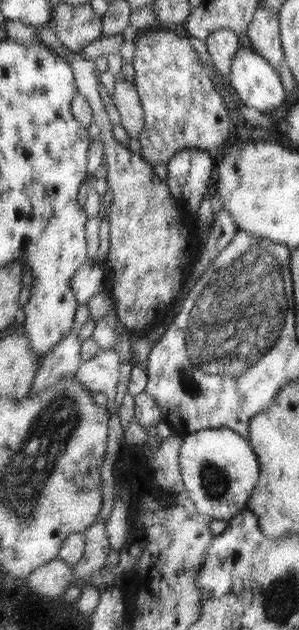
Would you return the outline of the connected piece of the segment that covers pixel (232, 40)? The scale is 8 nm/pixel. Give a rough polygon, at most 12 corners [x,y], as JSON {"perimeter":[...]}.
{"perimeter":[[217,30],[206,48],[217,72],[228,80],[241,49],[238,33]]}

